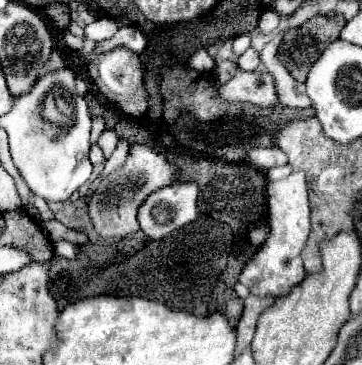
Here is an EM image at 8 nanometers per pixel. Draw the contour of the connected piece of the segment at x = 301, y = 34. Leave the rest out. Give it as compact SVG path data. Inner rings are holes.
M316 16L304 22L300 28L290 28L278 46L278 58L288 68L294 80L304 82L310 66L318 60L322 50L338 40L342 26L346 24L344 18L326 18Z

